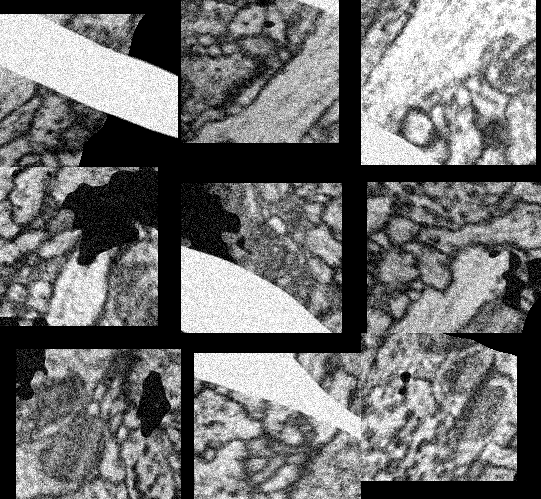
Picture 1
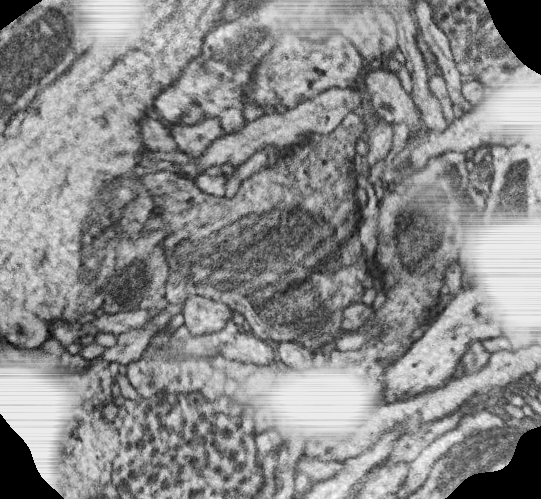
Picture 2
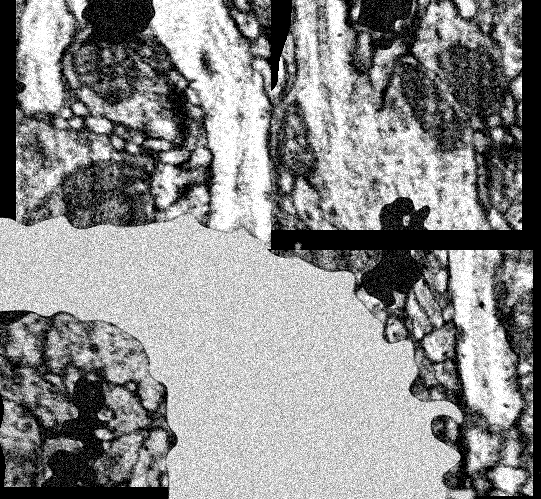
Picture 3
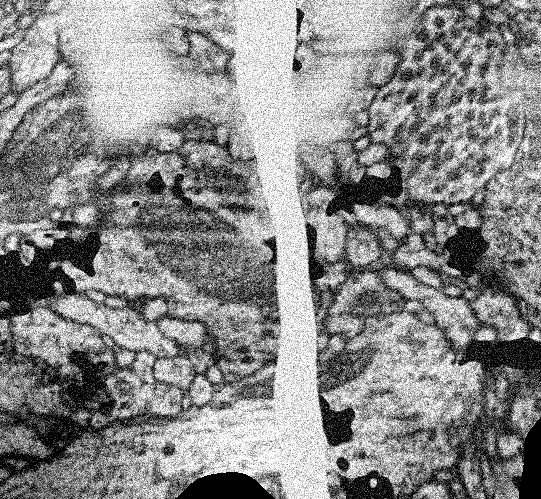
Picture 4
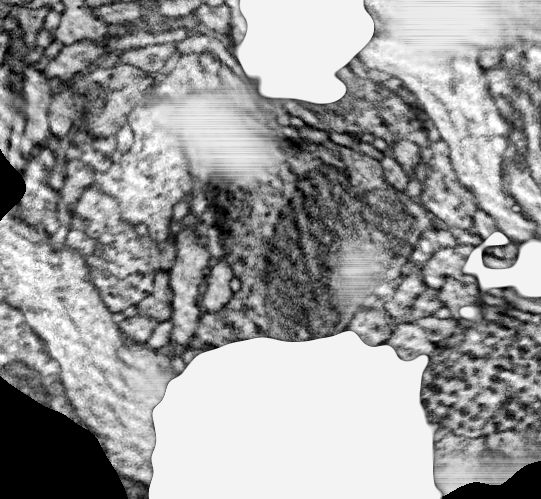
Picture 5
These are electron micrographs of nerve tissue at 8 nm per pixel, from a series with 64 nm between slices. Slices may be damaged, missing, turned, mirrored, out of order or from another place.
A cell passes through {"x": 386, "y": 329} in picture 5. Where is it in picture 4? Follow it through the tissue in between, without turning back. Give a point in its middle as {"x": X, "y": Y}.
{"x": 327, "y": 232}

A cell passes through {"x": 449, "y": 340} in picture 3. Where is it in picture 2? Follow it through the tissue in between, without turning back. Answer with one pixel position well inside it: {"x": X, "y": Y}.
{"x": 309, "y": 471}

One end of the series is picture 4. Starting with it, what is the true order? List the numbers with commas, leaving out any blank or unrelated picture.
4, 2, 5, 1, 3

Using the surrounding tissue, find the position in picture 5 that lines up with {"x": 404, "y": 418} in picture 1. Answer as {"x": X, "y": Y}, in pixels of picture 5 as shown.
{"x": 495, "y": 404}

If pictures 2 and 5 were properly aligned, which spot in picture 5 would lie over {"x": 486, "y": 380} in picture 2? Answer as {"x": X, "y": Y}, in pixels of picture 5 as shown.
{"x": 517, "y": 87}

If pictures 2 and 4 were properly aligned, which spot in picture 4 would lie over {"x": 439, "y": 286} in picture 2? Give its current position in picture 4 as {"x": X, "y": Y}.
{"x": 78, "y": 98}

